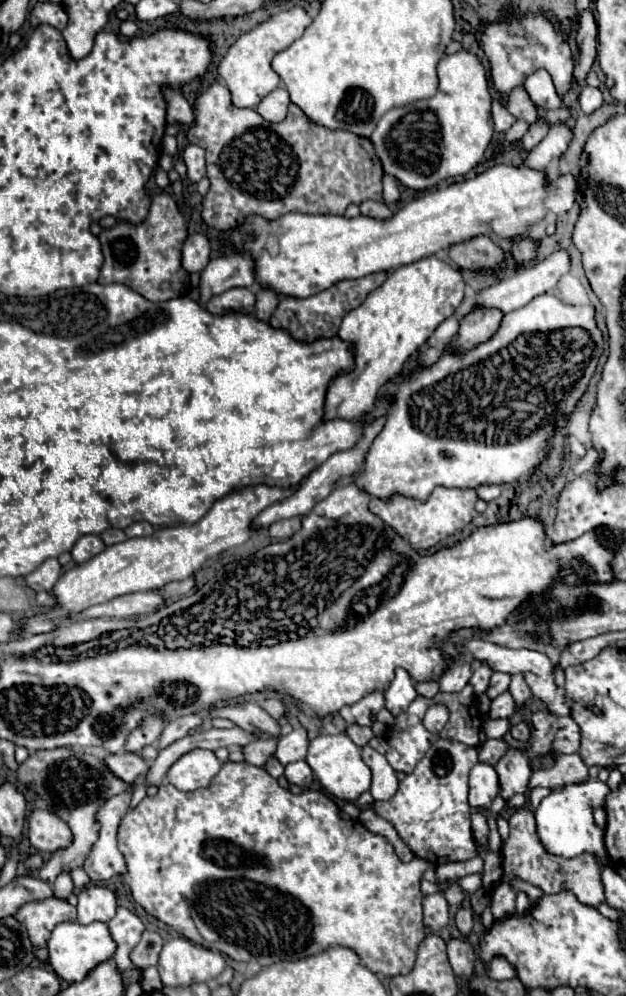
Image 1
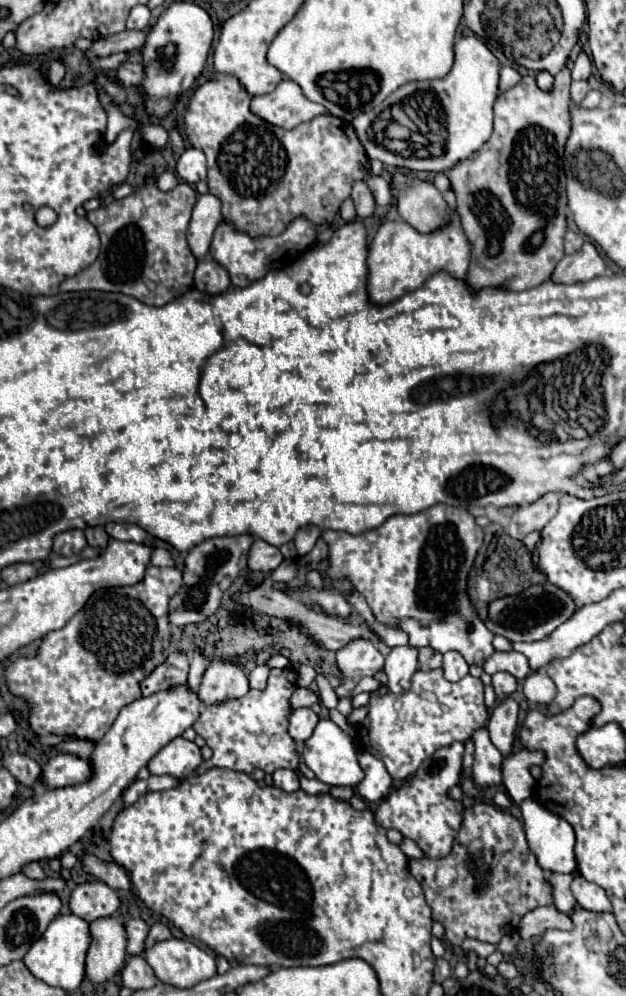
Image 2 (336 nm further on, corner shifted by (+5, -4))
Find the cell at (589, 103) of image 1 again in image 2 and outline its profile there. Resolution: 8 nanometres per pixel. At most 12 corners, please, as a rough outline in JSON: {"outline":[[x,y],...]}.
{"outline":[[581,51],[573,67],[573,81],[587,81],[591,61]]}

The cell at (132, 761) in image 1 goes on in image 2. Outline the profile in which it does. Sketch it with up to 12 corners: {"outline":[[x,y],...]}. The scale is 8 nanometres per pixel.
{"outline":[[59,753],[43,767],[49,789],[87,783],[89,759]]}

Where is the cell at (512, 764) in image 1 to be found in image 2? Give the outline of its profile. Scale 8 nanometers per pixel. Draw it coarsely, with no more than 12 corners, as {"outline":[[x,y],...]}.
{"outline":[[507,697],[493,709],[489,737],[503,757],[513,751],[519,705]]}

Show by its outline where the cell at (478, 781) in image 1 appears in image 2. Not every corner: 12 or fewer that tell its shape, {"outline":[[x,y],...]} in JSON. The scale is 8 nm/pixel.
{"outline":[[487,729],[471,735],[475,787],[501,785],[503,755]]}

